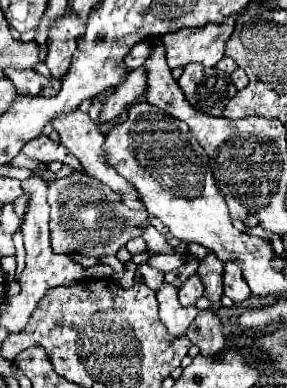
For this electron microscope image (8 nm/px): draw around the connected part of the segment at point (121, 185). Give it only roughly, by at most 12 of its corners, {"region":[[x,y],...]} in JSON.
{"region":[[88,115],[54,119],[72,155],[90,177],[120,195],[122,205],[144,211],[140,193],[102,151],[104,131]]}

